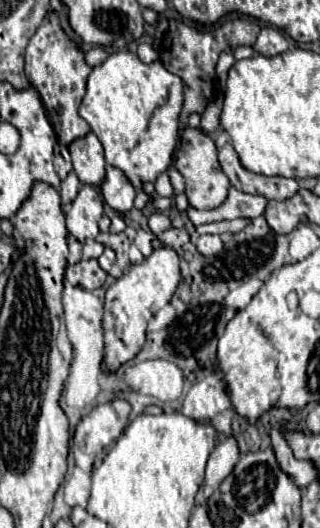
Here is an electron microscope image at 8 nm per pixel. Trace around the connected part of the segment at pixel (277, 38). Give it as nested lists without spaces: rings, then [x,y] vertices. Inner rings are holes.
[[[265,26],[261,28],[259,36],[257,36],[257,42],[253,44],[253,50],[263,54],[263,56],[275,56],[275,54],[281,54],[289,48],[289,42],[287,38],[273,26]]]

